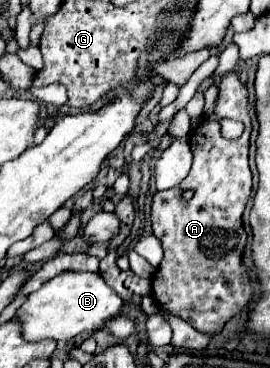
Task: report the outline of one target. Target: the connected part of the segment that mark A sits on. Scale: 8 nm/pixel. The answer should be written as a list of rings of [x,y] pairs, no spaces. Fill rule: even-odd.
[[[235,71],[221,77],[219,85],[219,97],[215,103],[215,115],[211,119],[201,117],[201,123],[189,133],[189,145],[193,151],[193,165],[189,175],[173,189],[159,191],[153,195],[151,205],[151,221],[153,221],[153,233],[163,243],[163,261],[157,267],[157,271],[151,277],[151,295],[157,299],[157,303],[167,309],[173,315],[179,315],[183,321],[193,325],[197,331],[207,335],[217,335],[223,331],[225,323],[235,317],[249,301],[251,301],[251,281],[247,277],[247,269],[241,261],[243,247],[247,241],[247,233],[243,229],[243,211],[251,193],[251,171],[247,163],[249,153],[249,135],[251,135],[251,115],[249,115],[249,93],[245,85],[239,81],[239,75]],[[219,119],[235,119],[245,123],[245,133],[231,141],[225,139],[219,131]],[[183,191],[195,191],[195,195],[185,201],[181,195]]]

